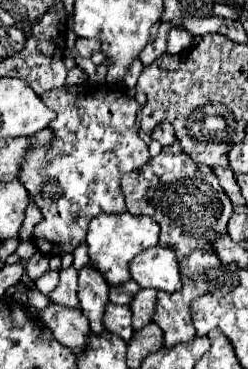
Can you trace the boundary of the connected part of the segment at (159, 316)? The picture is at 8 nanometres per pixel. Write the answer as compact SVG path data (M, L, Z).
M181 275L183 287L175 293L157 293L153 323L157 323L163 331L165 347L173 347L175 343L185 343L195 337L195 327L191 323L189 303L197 299L203 291L207 291L205 279L197 279L201 275Z

